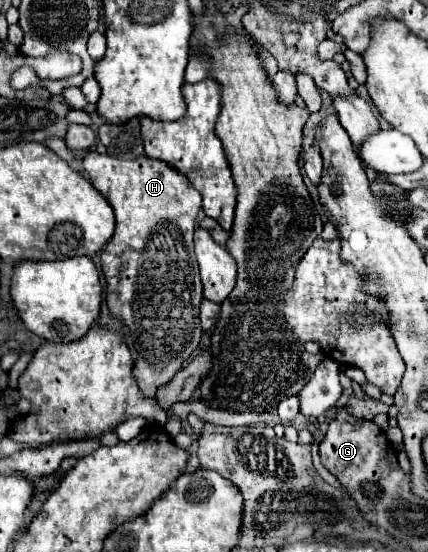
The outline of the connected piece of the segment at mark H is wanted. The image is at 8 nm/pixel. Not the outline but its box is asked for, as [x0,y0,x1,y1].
[82,150,202,398]

